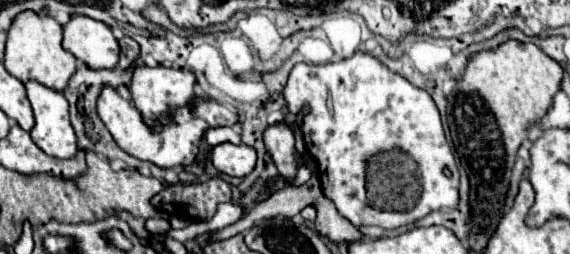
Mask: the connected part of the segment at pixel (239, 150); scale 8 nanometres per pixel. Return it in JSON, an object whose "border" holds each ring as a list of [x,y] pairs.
{"border":[[[222,143],[212,151],[212,165],[230,177],[246,177],[256,165],[256,151],[248,145]]]}

